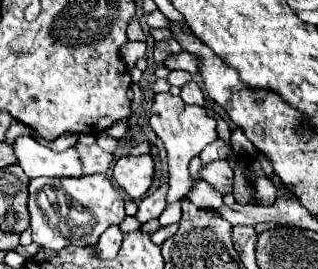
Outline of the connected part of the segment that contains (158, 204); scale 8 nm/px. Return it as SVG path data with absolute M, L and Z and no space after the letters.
M161 182L147 198L139 200L139 210L135 216L139 218L141 224L151 218L157 218L165 210L165 196L167 196L167 182Z

